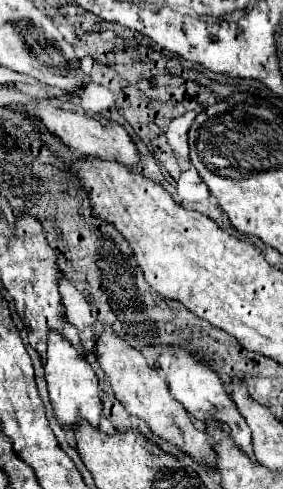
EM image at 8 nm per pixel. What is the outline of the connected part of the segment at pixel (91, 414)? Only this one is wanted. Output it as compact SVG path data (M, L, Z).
M52 332L48 334L48 358L44 368L46 368L50 402L60 424L72 426L78 420L88 420L92 426L98 426L102 418L102 402L98 396L98 376L94 374L86 356L80 354L68 338L64 338L58 332Z

